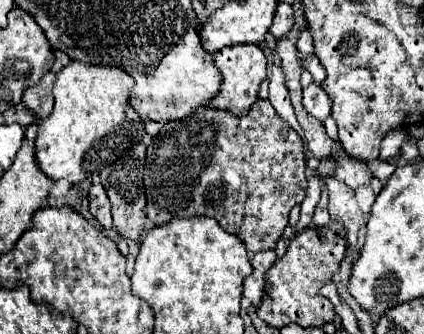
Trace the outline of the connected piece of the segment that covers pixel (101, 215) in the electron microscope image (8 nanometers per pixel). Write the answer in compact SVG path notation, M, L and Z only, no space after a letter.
M94 182L88 192L90 200L90 214L108 230L112 228L112 216L110 216L110 200L104 192L104 186L100 182Z

